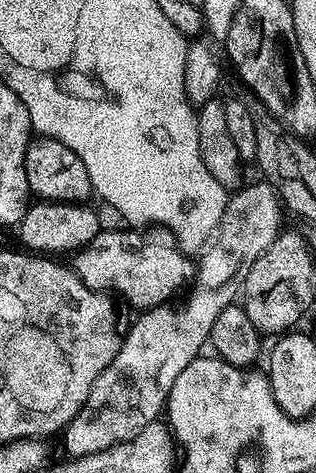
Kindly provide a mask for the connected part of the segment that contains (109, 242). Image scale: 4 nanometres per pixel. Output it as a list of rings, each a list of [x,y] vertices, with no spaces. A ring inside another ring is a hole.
[[[160,227],[101,232],[90,245],[77,250],[72,261],[73,272],[89,289],[104,295],[118,293],[137,311],[156,309],[172,302],[169,300],[195,277],[194,262],[189,262],[192,260],[181,250],[176,235]]]

